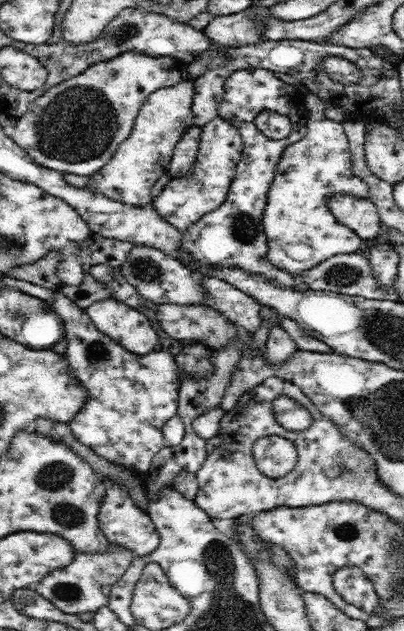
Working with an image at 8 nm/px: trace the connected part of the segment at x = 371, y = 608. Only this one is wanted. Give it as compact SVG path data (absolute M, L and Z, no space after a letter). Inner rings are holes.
M358 567L338 568L333 575L333 586L346 603L362 609L366 614L381 614L378 594L368 576Z

